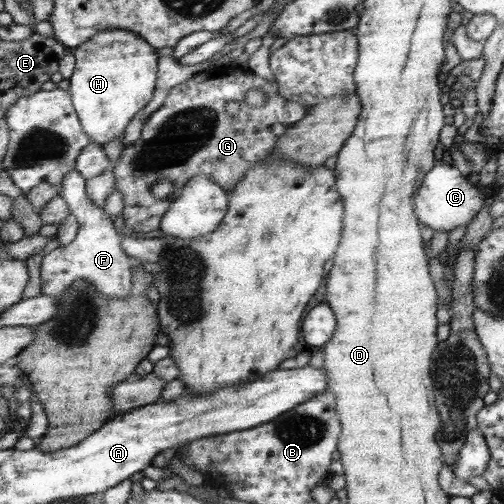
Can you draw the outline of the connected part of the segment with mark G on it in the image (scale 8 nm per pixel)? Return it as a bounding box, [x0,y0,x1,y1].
[112,69,308,233]

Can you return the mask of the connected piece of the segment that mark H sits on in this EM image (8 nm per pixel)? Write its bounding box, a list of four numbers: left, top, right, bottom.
[69,28,158,146]

